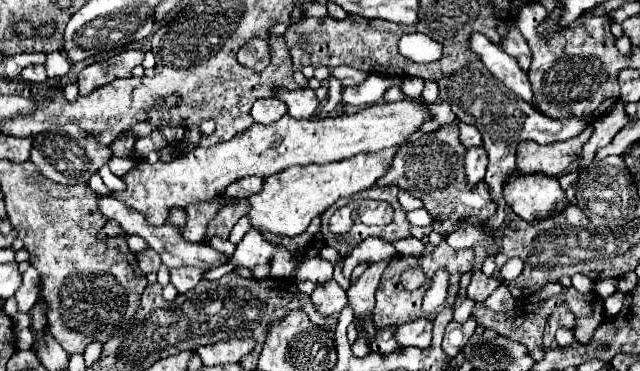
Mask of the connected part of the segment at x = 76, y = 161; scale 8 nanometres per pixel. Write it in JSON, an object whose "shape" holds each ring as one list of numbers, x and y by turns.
{"shape":[[74,124,54,126,54,128,48,128,46,132,40,132,38,136,34,136,34,144,30,150,30,160,36,164,38,172,42,172,42,176,46,176,58,184,66,184,66,186,88,184,88,178,92,174,98,174,98,170,104,164,108,164,108,160,112,156,114,154,112,154,110,146,102,146,92,134,84,132,82,128,78,128]]}

